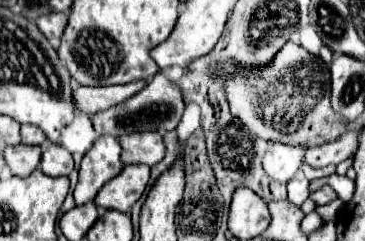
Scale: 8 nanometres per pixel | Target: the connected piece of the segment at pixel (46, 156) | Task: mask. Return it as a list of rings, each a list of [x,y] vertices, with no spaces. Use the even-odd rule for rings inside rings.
[[[54,143],[46,145],[44,153],[42,153],[40,169],[50,177],[70,175],[74,169],[74,161],[72,161],[70,151],[66,151],[62,145],[54,145]]]

